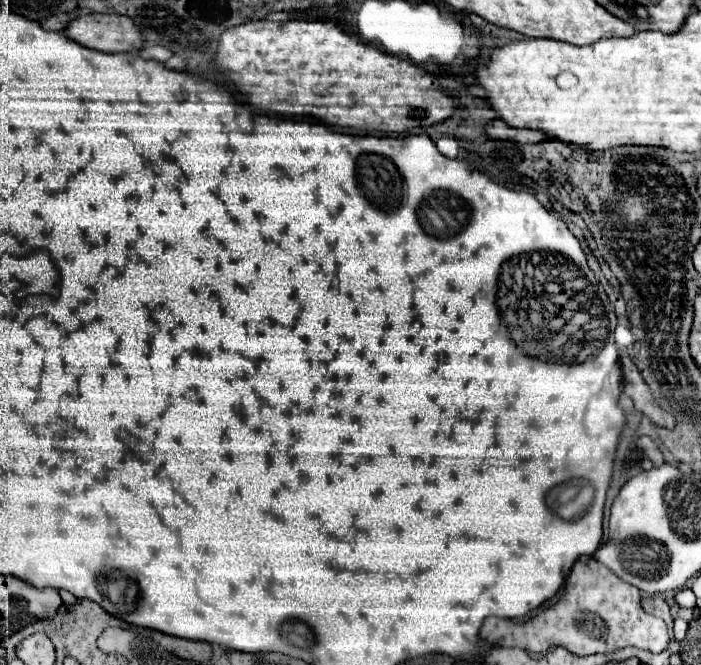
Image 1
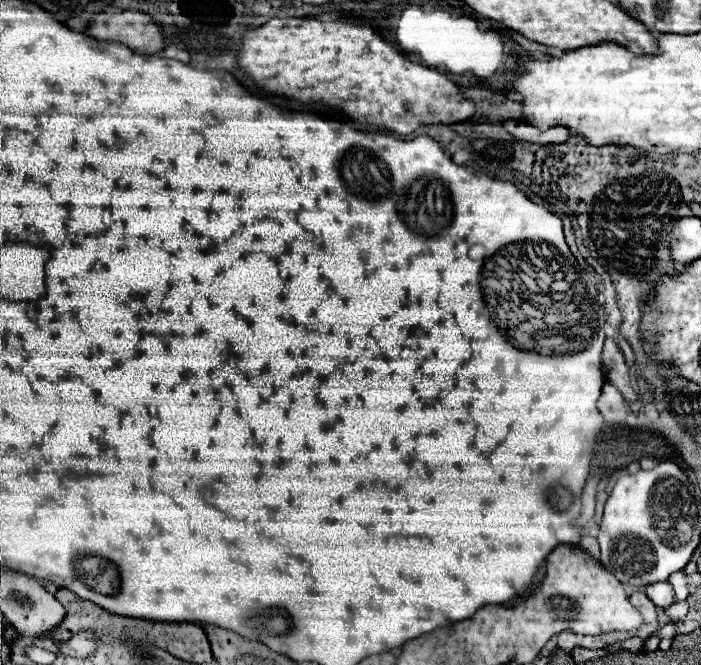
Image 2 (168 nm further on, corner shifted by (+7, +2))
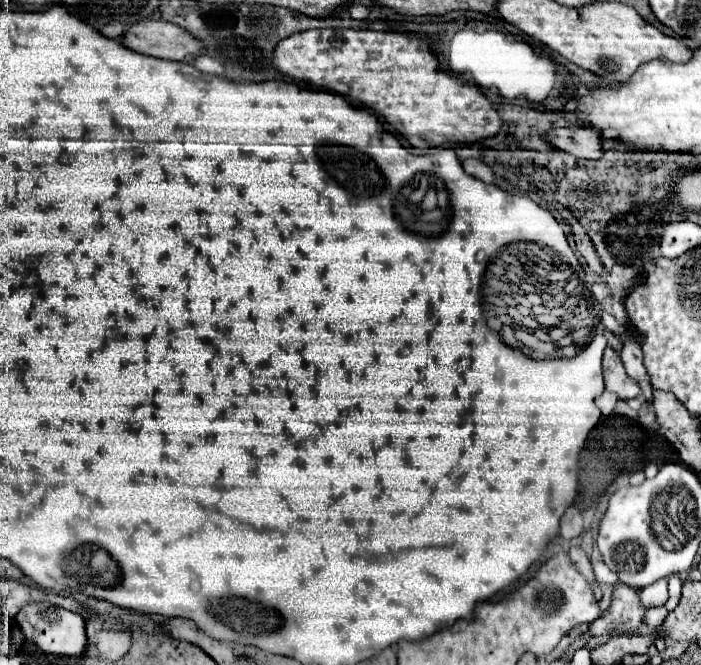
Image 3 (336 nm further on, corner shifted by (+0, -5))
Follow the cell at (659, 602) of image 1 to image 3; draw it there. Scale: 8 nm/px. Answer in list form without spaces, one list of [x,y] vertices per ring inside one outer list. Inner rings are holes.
[[[617,583],[617,587],[611,593],[611,605],[607,607],[607,613],[603,617],[599,617],[595,623],[591,623],[589,631],[593,637],[611,637],[613,633],[607,631],[607,627],[611,623],[619,623],[619,633],[621,631],[629,631],[629,627],[639,627],[643,625],[643,615],[645,615],[645,607],[639,603],[637,593],[623,585]]]

